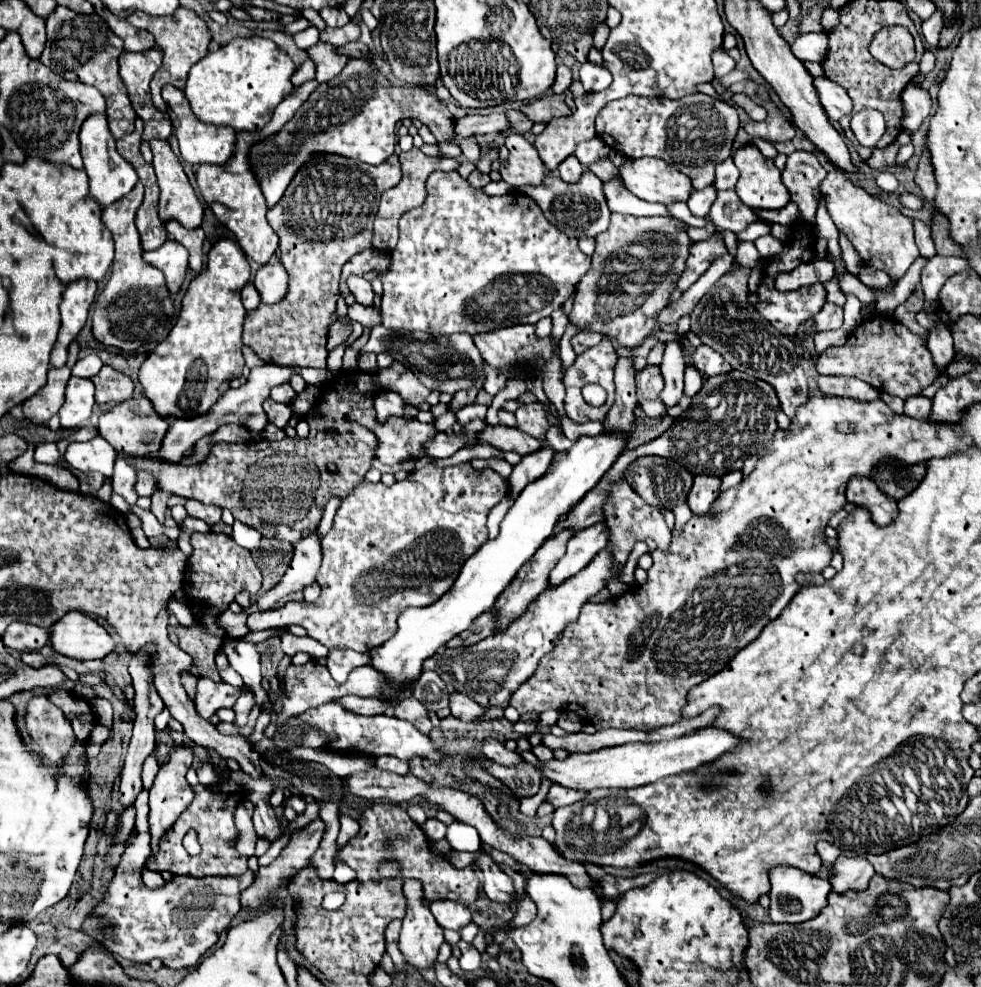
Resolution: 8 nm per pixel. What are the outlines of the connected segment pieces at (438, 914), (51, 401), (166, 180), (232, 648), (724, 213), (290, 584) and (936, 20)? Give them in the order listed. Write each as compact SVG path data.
M437 900L429 905L433 917L439 921L443 929L461 931L467 923L471 923L471 911L456 901Z
M73 341L69 345L67 363L63 367L51 367L47 385L41 387L33 397L29 397L23 403L23 413L27 419L35 423L47 423L53 415L57 415L57 411L65 403L65 387L71 377L71 369L77 361L77 353L79 353L79 343Z
M153 139L151 141L151 151L153 151L153 167L155 167L155 175L157 175L157 183L159 183L159 189L161 189L161 199L159 199L159 217L163 221L169 221L169 219L175 219L179 221L183 227L187 229L197 229L201 225L201 219L203 219L203 205L201 201L197 199L185 171L183 171L183 165L181 161L177 159L177 155L171 151L169 143L163 141L163 139Z
M231 639L227 645L223 645L223 651L233 669L243 677L244 684L255 691L256 705L262 711L269 709L270 700L261 684L261 653L257 645L243 639Z
M719 191L709 211L709 219L717 229L729 229L733 233L743 231L747 225L757 221L753 209L749 209L735 191Z
M311 531L307 537L295 543L291 565L283 575L281 583L275 589L267 591L263 597L259 597L261 611L269 611L281 597L293 591L303 591L305 585L315 581L319 567L321 567L321 543L317 531Z
M939 7L935 9L935 13L927 21L923 21L921 31L923 31L923 37L929 47L935 47L939 43L939 31L943 29L943 25L945 25L945 17Z

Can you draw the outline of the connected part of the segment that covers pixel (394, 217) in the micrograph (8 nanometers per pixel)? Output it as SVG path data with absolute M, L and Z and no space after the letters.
M413 147L411 151L401 151L399 153L401 159L401 167L403 167L403 179L387 189L381 195L381 203L379 203L379 211L375 217L375 229L373 229L373 247L379 251L391 251L393 245L397 245L397 221L399 217L415 207L421 207L425 203L425 181L433 171L447 171L447 169L459 169L459 161L457 159L449 159L449 157L427 157L425 153L421 153L417 147Z

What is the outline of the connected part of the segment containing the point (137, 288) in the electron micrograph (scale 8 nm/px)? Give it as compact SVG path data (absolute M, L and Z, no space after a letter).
M141 181L121 197L119 201L103 209L103 223L115 239L115 259L111 265L111 277L105 289L99 293L93 309L93 335L107 347L119 347L121 351L133 353L149 343L161 343L175 325L175 305L165 285L165 277L159 269L143 259L141 237L135 227L135 213L143 201Z

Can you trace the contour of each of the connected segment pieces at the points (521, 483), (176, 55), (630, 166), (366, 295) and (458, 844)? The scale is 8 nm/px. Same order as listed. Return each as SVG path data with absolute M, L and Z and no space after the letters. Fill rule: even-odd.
M543 447L539 449L539 453L533 453L533 455L525 455L525 459L521 459L511 477L507 479L509 481L509 491L507 495L511 499L517 497L517 493L521 493L525 489L525 485L529 485L531 481L537 481L537 477L543 477L545 475L545 469L549 469L549 461L553 459L553 449L551 447Z
M179 7L173 15L165 15L165 17L153 17L153 15L145 15L145 13L131 13L127 17L127 21L131 25L135 25L137 29L145 29L149 31L153 37L155 37L155 43L161 47L163 51L163 67L159 67L159 71L155 73L153 81L151 81L151 99L153 99L153 105L161 111L167 111L167 105L161 97L161 87L171 83L171 85L177 85L179 89L185 87L185 81L187 81L187 73L189 69L199 61L203 59L209 51L209 41L211 41L211 33L209 33L209 27L207 23L191 9L185 9L185 7Z
M625 159L619 171L625 181L625 187L633 195L649 203L667 205L673 201L687 201L693 193L689 177L673 165L667 165L663 159Z
M351 275L347 277L347 287L349 291L355 295L357 303L365 305L365 307L371 307L373 305L373 289L371 289L371 283L365 281L363 277L357 277L357 275Z
M453 823L447 825L447 843L451 845L451 849L455 851L477 851L481 849L481 841L479 841L479 833L475 833L475 829L471 829L473 833L457 833L459 829L463 829L463 823L455 827L453 831Z

